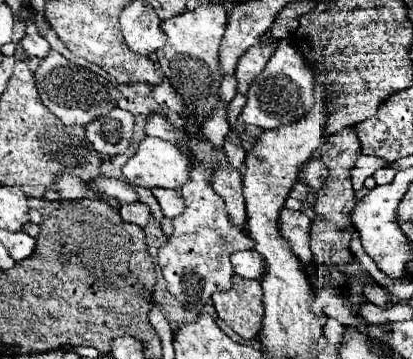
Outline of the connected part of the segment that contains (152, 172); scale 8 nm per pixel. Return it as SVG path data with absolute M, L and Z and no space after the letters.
M146 137L138 145L138 151L134 153L134 157L130 157L128 163L122 167L122 173L132 185L140 185L148 189L154 189L154 187L180 189L190 181L190 157L170 141L164 141L158 137Z

